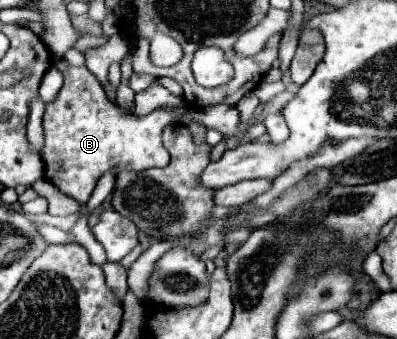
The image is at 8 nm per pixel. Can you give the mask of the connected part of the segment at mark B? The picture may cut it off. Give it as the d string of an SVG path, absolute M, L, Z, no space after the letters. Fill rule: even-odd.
M68 65L64 71L64 85L56 99L46 103L42 119L44 127L44 177L64 195L76 199L80 205L92 195L96 181L108 169L134 169L144 171L150 167L166 167L168 151L162 145L162 129L170 123L178 123L186 107L158 107L150 115L136 117L134 113L122 113L120 107L108 101L100 81L86 69Z

